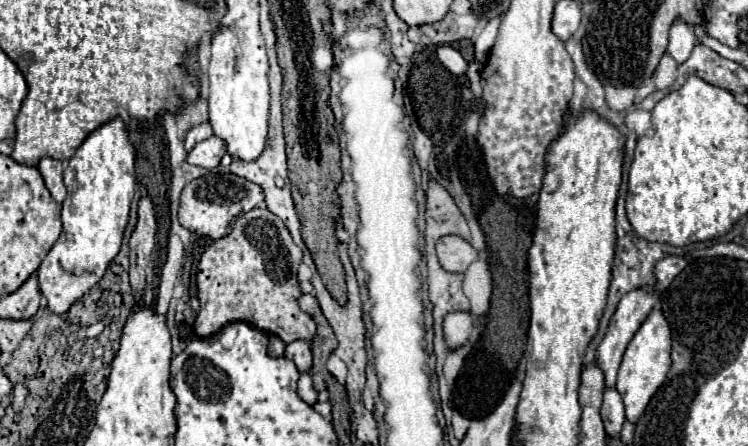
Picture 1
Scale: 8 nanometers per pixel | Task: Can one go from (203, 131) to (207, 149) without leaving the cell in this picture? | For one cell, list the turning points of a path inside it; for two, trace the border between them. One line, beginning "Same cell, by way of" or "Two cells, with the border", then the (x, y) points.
Two cells, with the border (188, 151), (190, 151), (198, 142), (201, 142), (202, 140), (207, 140), (208, 138), (211, 138), (213, 135)

